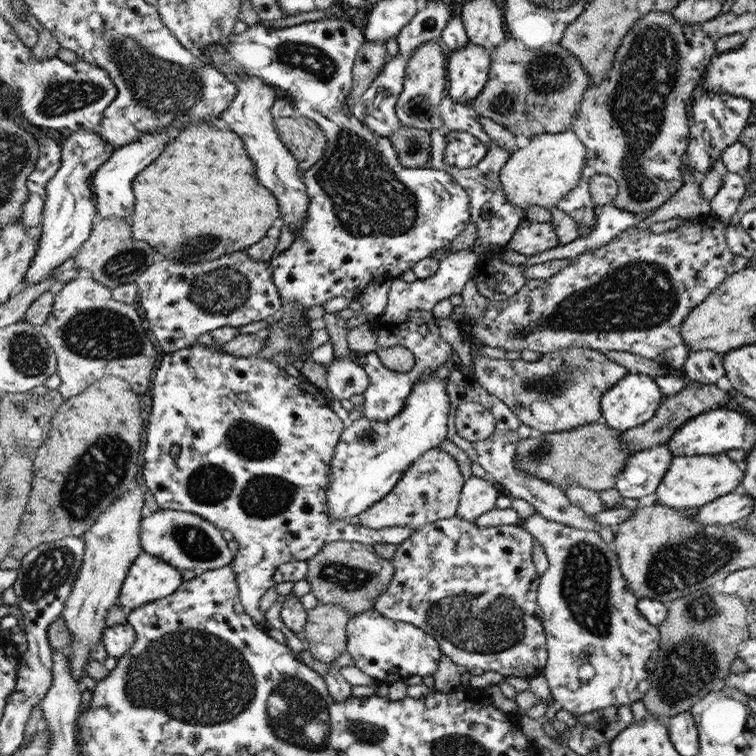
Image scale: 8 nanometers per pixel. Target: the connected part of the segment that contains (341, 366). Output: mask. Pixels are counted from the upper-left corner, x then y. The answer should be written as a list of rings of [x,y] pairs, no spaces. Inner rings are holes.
[[[349,357],[340,361],[334,360],[326,370],[328,389],[338,399],[363,394],[369,385],[368,374],[362,366],[357,366]]]

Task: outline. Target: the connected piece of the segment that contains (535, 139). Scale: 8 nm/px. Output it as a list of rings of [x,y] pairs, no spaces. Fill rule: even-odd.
[[[573,130],[537,134],[530,138],[528,146],[515,150],[501,168],[499,179],[507,202],[524,210],[525,216],[527,208],[533,204],[548,209],[552,215],[550,224],[554,227],[560,245],[569,244],[579,238],[574,219],[556,207],[556,203],[578,186],[586,153],[586,147]]]

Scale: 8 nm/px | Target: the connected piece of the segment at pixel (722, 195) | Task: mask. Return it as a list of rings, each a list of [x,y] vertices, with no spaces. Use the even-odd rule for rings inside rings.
[[[727,171],[723,176],[720,190],[710,201],[711,209],[708,214],[722,222],[728,223],[736,214],[742,197],[745,195],[747,180],[742,173]]]

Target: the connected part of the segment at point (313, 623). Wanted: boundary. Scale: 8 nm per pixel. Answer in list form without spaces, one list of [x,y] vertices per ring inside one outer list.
[[[320,602],[308,613],[303,630],[306,649],[316,660],[332,664],[346,651],[346,629],[352,614],[342,605]]]

